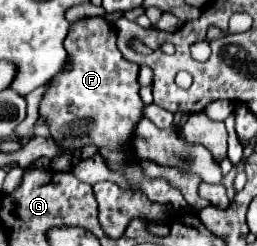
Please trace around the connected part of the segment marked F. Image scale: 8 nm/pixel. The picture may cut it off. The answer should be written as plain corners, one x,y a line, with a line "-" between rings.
102,17
80,19
70,25
70,31
64,39
64,47
70,57
70,69
60,71
50,81
46,81
48,89
38,107
38,113
44,117
44,123
50,131
50,139
62,149
60,155
52,157
50,167
56,171
70,171
72,153
82,145
94,145
104,157
108,169
122,173
130,189
142,191
150,201
172,205
176,213
194,211
194,215
198,215
198,211
186,203
182,193
170,185
168,179
148,177
134,155
134,127
144,115
144,103
138,95
138,65
122,57
116,47
116,39
116,27

